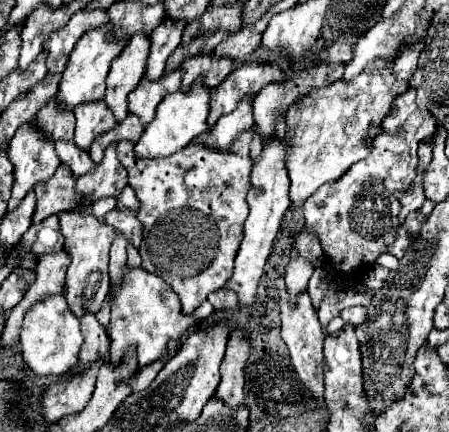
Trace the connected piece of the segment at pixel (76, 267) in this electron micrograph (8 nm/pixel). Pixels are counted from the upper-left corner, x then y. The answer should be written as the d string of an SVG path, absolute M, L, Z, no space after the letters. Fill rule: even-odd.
M92 195L88 197L82 197L78 201L76 207L68 209L68 211L60 211L58 219L60 219L60 229L62 229L62 235L66 239L66 245L64 249L68 251L72 263L68 267L68 273L66 273L66 287L68 287L68 293L64 295L66 301L68 301L68 307L72 309L72 313L76 317L82 317L84 315L84 297L82 295L90 295L90 313L96 313L102 305L102 301L106 299L108 291L110 291L110 277L108 277L108 249L116 237L116 231L114 227L110 227L108 223L96 219L92 213L84 213L82 209L84 207L90 207L94 203Z

